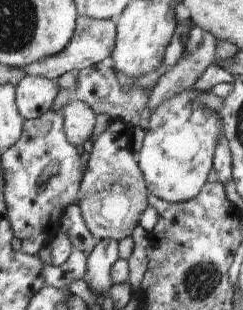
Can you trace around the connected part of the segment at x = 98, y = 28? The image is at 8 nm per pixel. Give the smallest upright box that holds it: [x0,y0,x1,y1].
[21,16,116,80]

